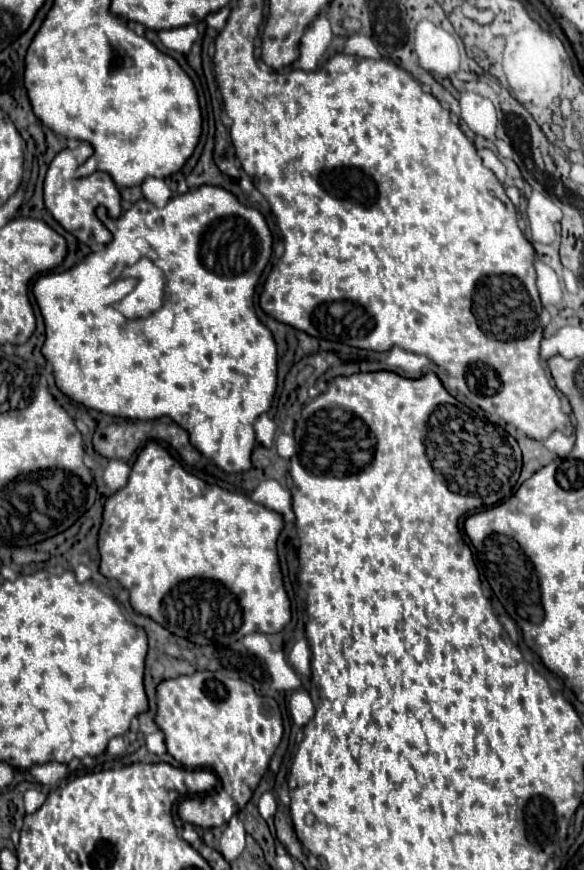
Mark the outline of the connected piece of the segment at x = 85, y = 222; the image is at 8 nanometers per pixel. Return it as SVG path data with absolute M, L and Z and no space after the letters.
M81 142L79 148L75 150L61 150L53 162L49 164L47 176L45 176L45 206L53 214L53 218L67 230L71 232L79 242L87 246L97 246L95 234L97 234L97 218L95 218L95 208L97 206L107 206L111 218L121 216L121 194L117 190L117 184L107 172L95 172L85 178L75 178L75 170L93 154L93 146L89 142Z

